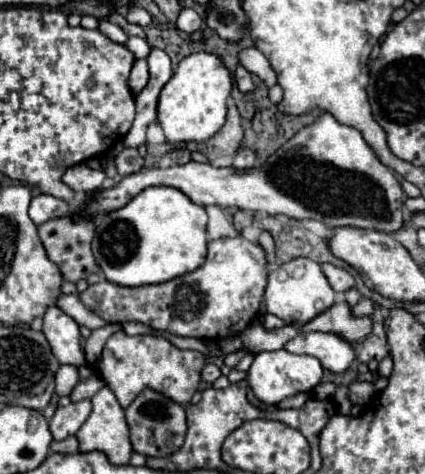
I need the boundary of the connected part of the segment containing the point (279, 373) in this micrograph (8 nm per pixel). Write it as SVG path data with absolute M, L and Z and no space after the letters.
M274 350L274 352L258 352L254 354L254 362L248 370L248 384L254 392L254 396L260 402L266 404L278 404L280 400L300 394L300 392L310 392L314 386L320 384L322 380L322 364L314 356L298 356L290 354L288 350Z

